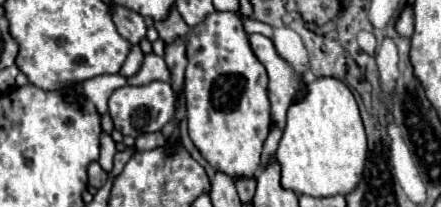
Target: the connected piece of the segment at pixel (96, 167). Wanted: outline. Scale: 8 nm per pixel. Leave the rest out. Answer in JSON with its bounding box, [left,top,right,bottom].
[89,161,107,189]

